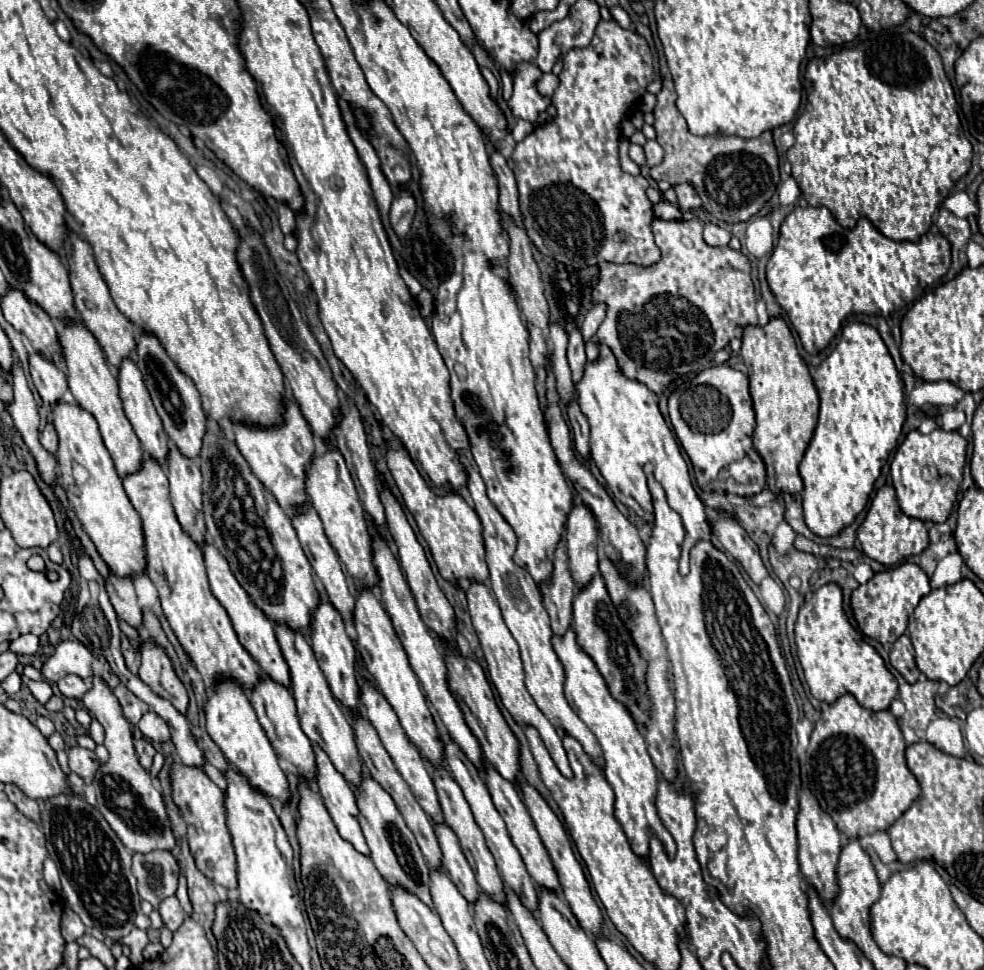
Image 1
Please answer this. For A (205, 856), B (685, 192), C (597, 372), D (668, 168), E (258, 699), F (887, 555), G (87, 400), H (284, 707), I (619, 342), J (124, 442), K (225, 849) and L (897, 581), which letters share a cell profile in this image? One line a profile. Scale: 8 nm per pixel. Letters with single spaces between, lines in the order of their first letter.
A K
B
C
D
E H
F
G J
I
L

